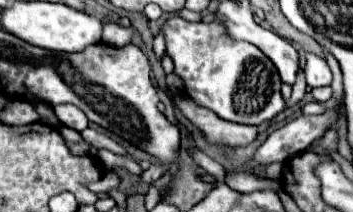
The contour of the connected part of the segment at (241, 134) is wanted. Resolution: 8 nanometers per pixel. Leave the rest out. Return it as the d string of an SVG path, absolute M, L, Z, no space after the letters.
M175 96L175 106L181 114L205 136L209 144L223 144L223 146L247 146L256 139L257 126L233 124L221 120L211 110L197 106L187 96Z

